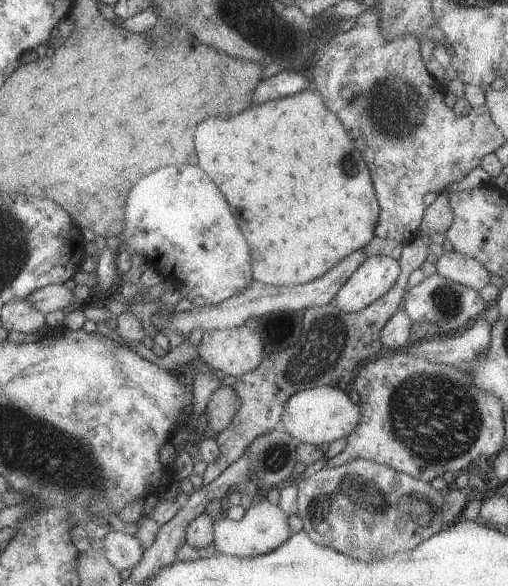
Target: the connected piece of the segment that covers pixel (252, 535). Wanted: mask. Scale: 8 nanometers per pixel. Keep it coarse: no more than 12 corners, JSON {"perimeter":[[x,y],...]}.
{"perimeter":[[267,498],[240,520],[213,521],[220,554],[254,558],[289,539],[287,516]]}

